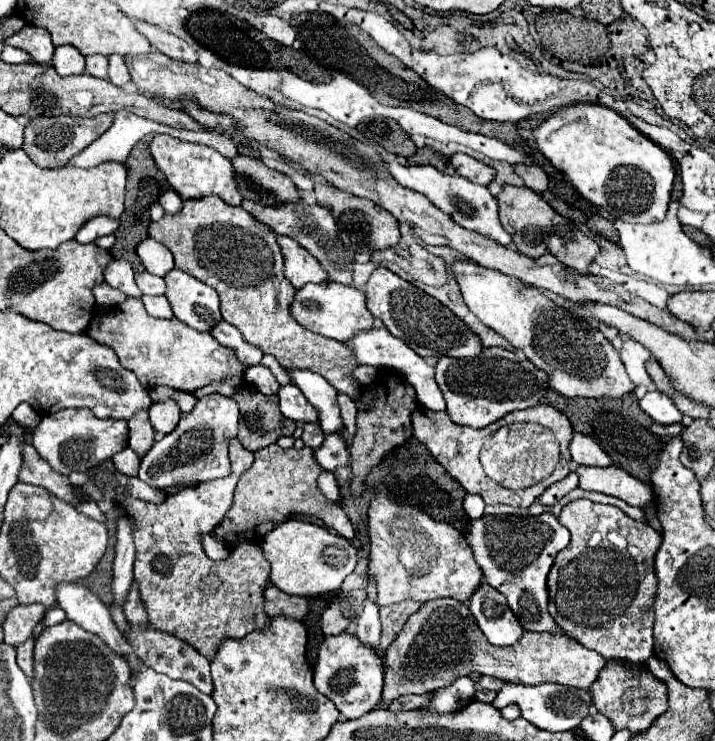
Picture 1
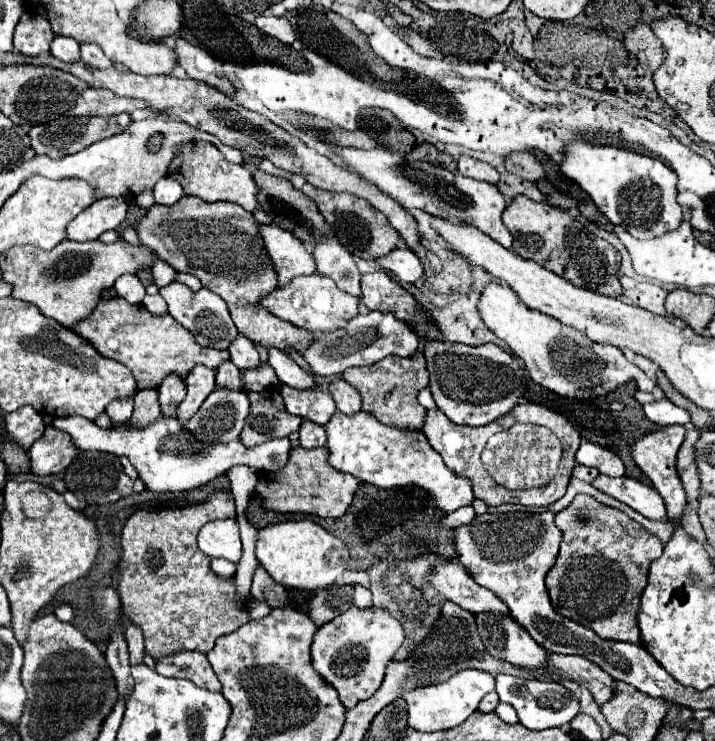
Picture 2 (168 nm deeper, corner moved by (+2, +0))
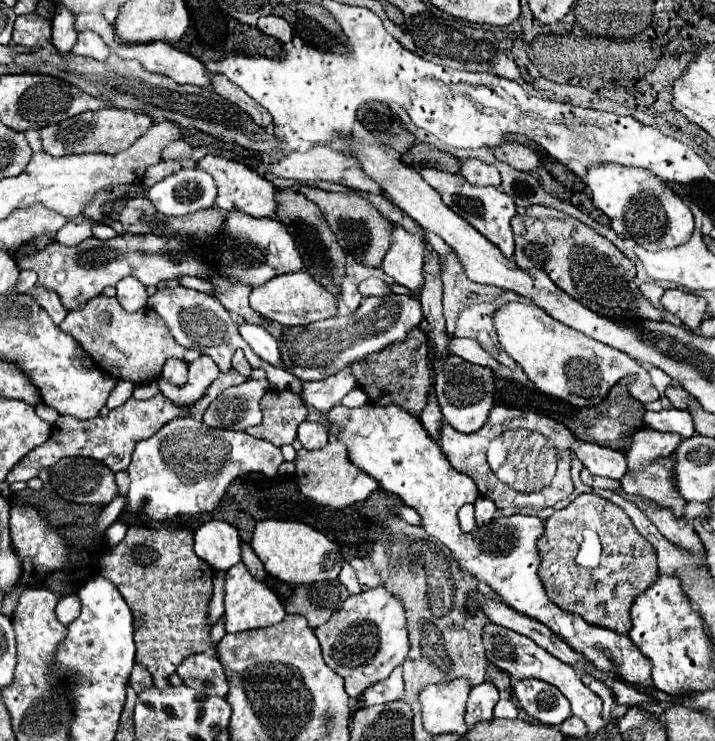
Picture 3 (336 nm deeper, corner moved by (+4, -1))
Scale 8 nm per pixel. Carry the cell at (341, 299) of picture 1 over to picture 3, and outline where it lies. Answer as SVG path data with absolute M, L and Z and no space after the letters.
M305 271L285 273L269 279L263 285L255 285L249 295L249 303L253 311L257 311L261 317L269 321L277 321L281 325L307 325L319 319L333 317L339 309L339 299L323 291L323 287L319 287L319 283L315 283L315 279Z

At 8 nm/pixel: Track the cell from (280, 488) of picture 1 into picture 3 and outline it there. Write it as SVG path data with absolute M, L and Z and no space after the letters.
M333 439L329 441L323 449L317 451L309 451L309 449L301 449L297 453L297 471L291 477L303 495L307 495L311 501L339 509L339 507L347 507L351 503L357 503L361 499L367 499L367 495L371 495L375 489L379 489L379 483L367 475L365 471L359 471L347 455L347 447L343 441Z

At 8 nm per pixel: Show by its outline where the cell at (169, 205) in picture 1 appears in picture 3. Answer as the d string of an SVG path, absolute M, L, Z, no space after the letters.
M195 161L147 189L147 199L163 215L189 215L213 207L215 197L217 185L213 177L197 169Z

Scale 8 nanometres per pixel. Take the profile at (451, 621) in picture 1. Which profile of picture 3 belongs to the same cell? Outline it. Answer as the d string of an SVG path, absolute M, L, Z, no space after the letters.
M595 669L595 671L587 671L587 673L591 673L593 677L597 677L597 679L605 681L605 683L607 683L607 687L611 687L611 689L613 689L613 693L615 693L615 697L617 697L617 701L619 701L621 705L653 703L653 699L651 699L649 695L645 695L645 693L637 691L637 689L635 689L635 687L631 687L631 685L625 685L625 683L623 683L623 681L619 681L619 679L613 679L613 677L611 677L611 675L607 675L607 673L601 673L599 669Z

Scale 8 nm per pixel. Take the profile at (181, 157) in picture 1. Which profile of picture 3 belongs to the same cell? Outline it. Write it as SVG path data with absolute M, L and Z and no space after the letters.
M207 155L201 161L198 161L197 168L213 175L217 187L219 187L219 195L217 195L217 205L225 211L231 209L241 209L247 211L249 215L255 217L273 217L277 211L277 201L275 201L275 185L263 177L259 177L259 173L255 173L253 169L249 169L243 163L225 159L225 157L213 157Z

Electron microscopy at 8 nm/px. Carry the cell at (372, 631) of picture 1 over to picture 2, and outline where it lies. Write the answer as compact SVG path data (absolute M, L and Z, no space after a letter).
M355 586L355 606L357 608L371 608L371 592L363 586Z

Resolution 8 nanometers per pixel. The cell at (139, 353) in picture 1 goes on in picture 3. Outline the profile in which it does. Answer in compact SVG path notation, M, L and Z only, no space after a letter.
M97 295L89 299L81 309L69 311L59 329L71 335L83 347L83 351L93 357L95 365L101 371L109 371L115 379L125 379L133 385L155 381L161 375L165 359L169 357L185 359L187 363L191 363L201 355L199 351L191 351L175 343L175 339L167 335L167 327L163 327L159 315L155 315L155 311L151 311L149 307L127 313L119 307L119 301L115 297L105 295Z

